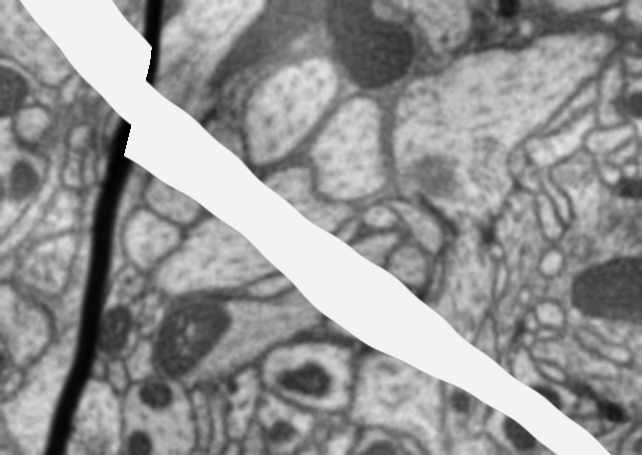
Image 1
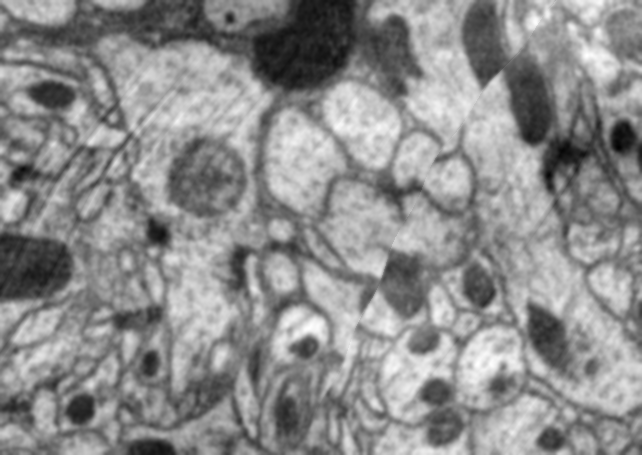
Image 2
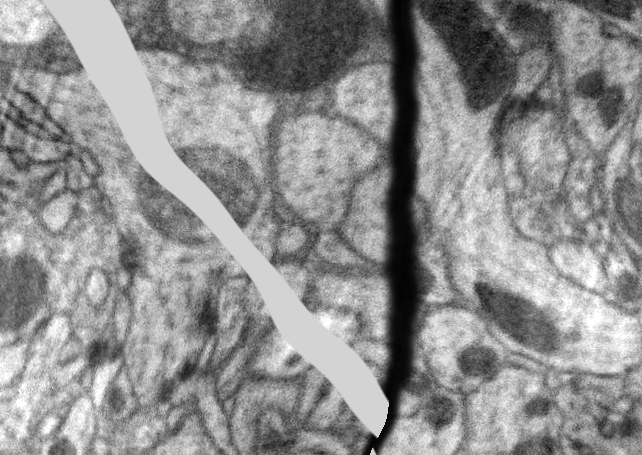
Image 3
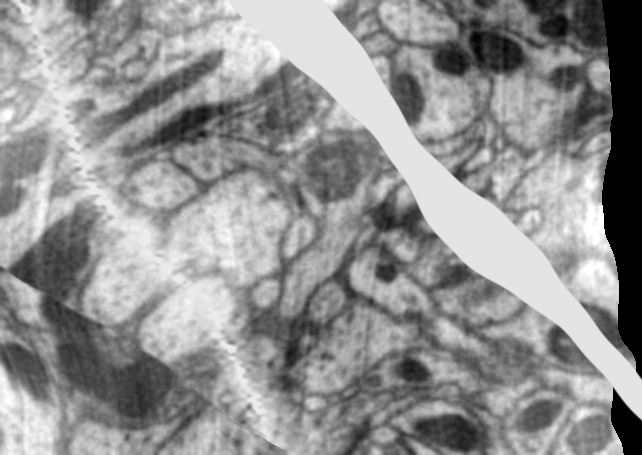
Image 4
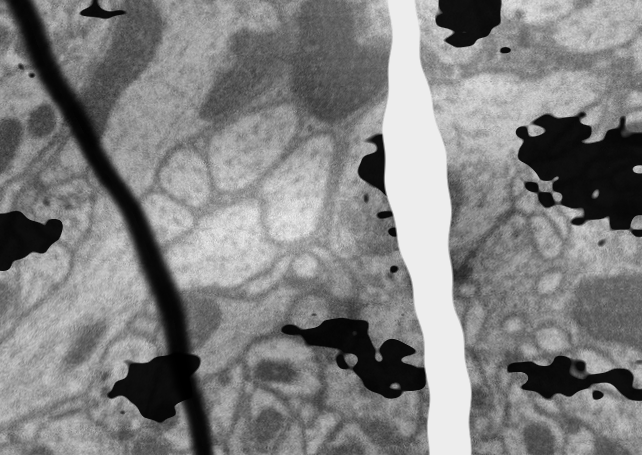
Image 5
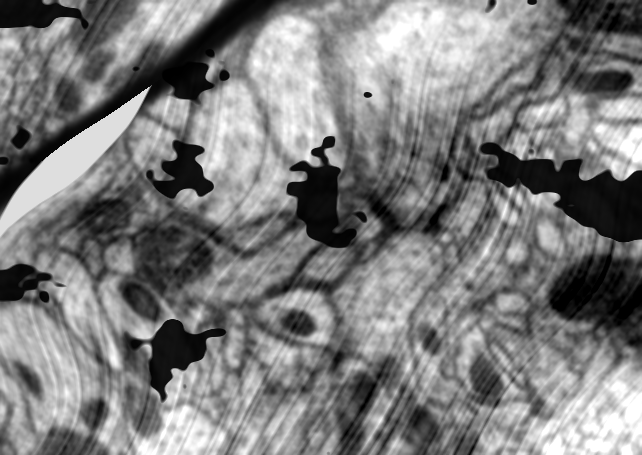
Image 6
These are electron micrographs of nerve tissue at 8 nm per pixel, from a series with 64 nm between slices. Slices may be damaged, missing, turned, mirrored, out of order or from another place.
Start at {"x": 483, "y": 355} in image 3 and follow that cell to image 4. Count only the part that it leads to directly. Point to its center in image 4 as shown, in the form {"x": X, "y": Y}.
{"x": 415, "y": 15}

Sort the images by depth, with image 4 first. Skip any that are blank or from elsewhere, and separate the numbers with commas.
4, 6, 1, 5, 2, 3

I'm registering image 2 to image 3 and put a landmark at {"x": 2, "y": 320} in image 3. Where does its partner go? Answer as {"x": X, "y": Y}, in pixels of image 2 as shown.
{"x": 34, "y": 288}

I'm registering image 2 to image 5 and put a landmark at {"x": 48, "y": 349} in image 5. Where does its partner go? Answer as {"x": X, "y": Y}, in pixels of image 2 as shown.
{"x": 578, "y": 341}

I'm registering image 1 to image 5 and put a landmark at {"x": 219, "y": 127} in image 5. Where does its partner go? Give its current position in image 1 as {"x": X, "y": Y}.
{"x": 254, "y": 75}

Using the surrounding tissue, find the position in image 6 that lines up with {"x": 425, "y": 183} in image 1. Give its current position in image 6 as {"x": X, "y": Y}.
{"x": 379, "y": 176}

